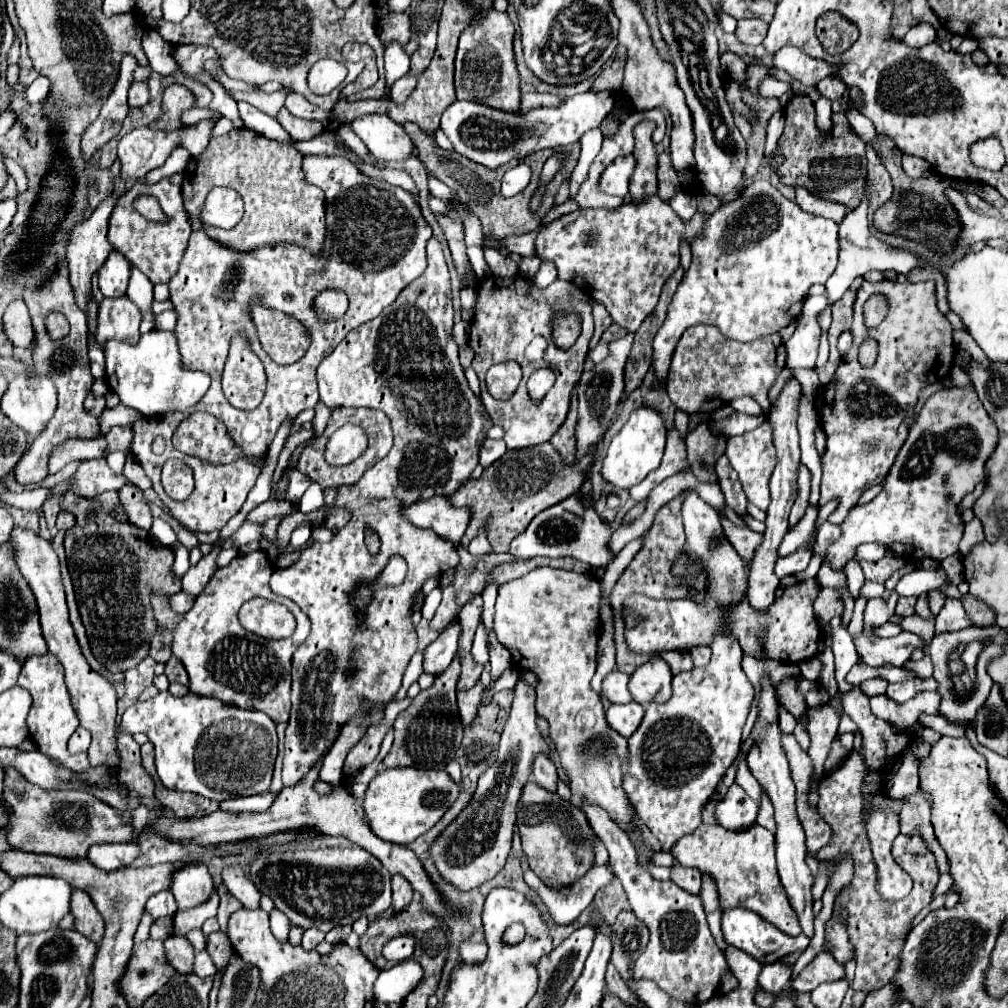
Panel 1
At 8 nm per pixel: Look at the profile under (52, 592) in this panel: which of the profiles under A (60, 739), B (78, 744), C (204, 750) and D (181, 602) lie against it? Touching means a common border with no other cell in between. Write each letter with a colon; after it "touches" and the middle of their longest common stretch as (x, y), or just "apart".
A: touches (66, 686)
B: touches (90, 735)
C: touches (117, 726)
D: apart

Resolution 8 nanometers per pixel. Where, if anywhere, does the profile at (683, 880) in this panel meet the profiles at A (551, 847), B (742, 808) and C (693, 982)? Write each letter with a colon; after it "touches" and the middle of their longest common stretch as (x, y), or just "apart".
A: apart
B: apart
C: touches (682, 888)

